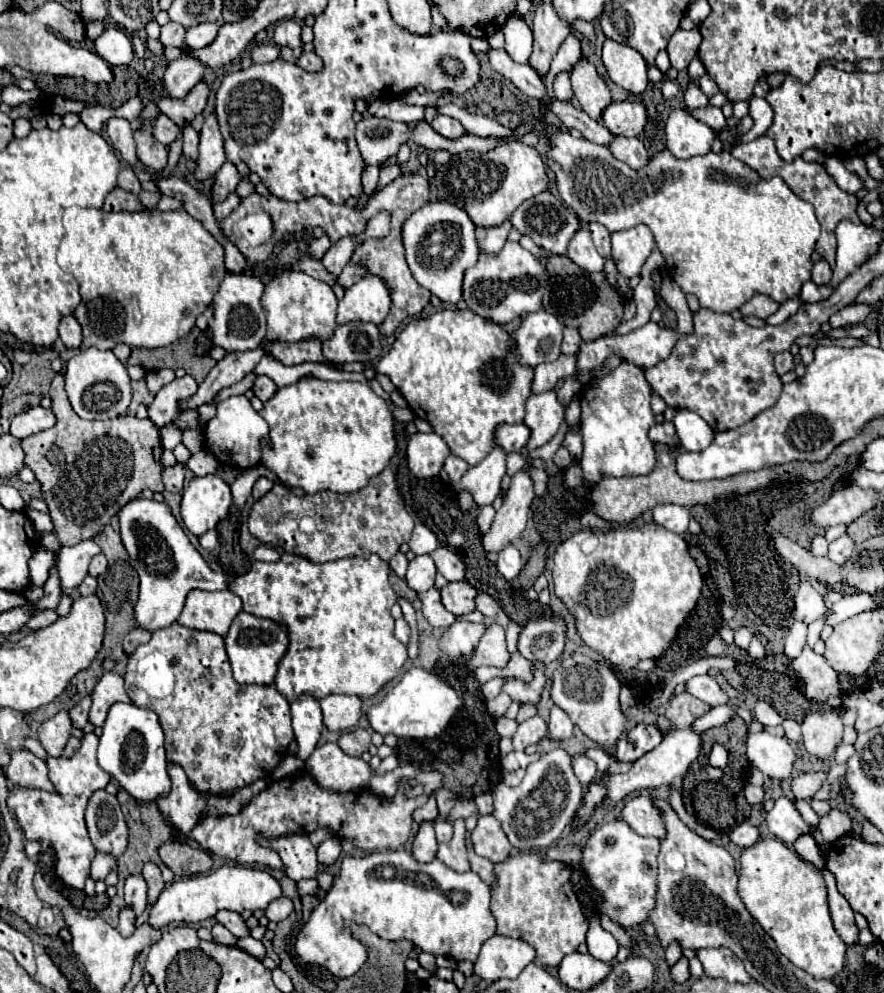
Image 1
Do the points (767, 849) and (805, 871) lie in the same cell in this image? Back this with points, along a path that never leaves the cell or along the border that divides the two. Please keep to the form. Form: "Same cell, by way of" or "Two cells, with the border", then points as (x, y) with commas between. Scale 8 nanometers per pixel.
Same cell, by way of (783, 865)

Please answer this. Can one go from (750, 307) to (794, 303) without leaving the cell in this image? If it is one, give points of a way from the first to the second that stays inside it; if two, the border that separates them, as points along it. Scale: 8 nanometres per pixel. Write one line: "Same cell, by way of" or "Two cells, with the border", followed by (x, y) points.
Two cells, with the border (766, 320), (769, 316), (772, 316), (773, 314), (775, 314), (775, 312), (777, 312), (780, 303)

